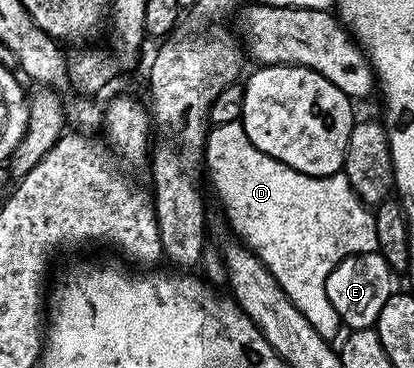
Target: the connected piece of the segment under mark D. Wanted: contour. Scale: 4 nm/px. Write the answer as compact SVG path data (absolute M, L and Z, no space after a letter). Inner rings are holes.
M240 121L210 128L209 138L205 141L205 167L208 184L209 181L213 184L225 208L225 217L230 227L242 237L238 238L245 248L267 267L291 303L299 307L303 319L307 319L307 323L311 323L311 327L315 327L325 341L336 342L343 326L335 307L331 307L331 299L327 299L327 275L331 275L333 268L345 257L377 252L373 213L357 198L344 172L333 173L330 177L312 177L295 171L279 163L279 159L271 159L271 155L259 151L259 147L247 139L247 131Z

